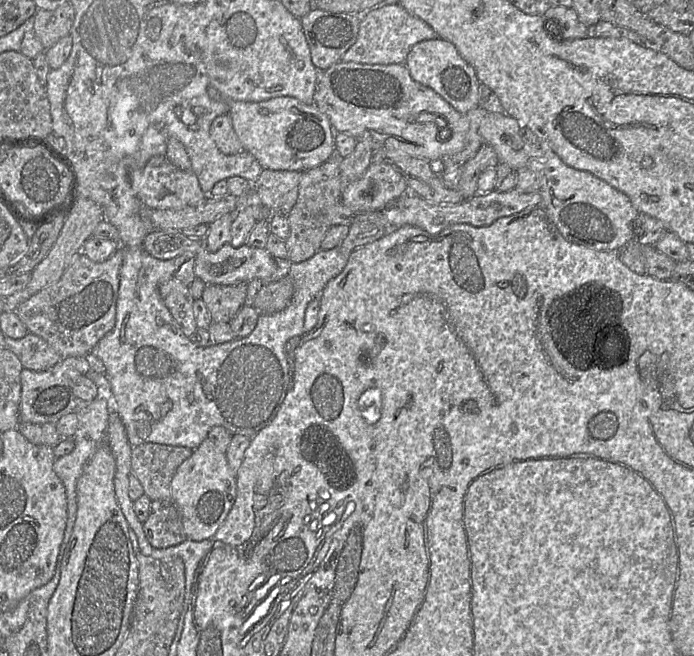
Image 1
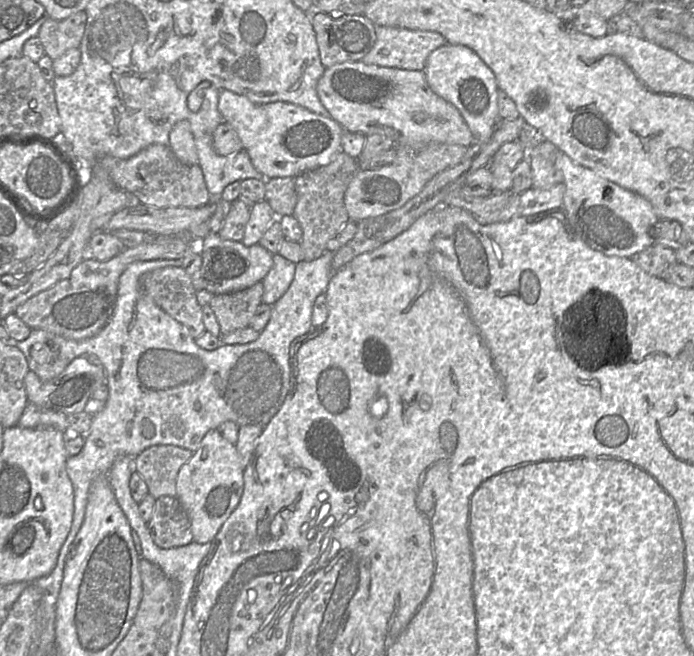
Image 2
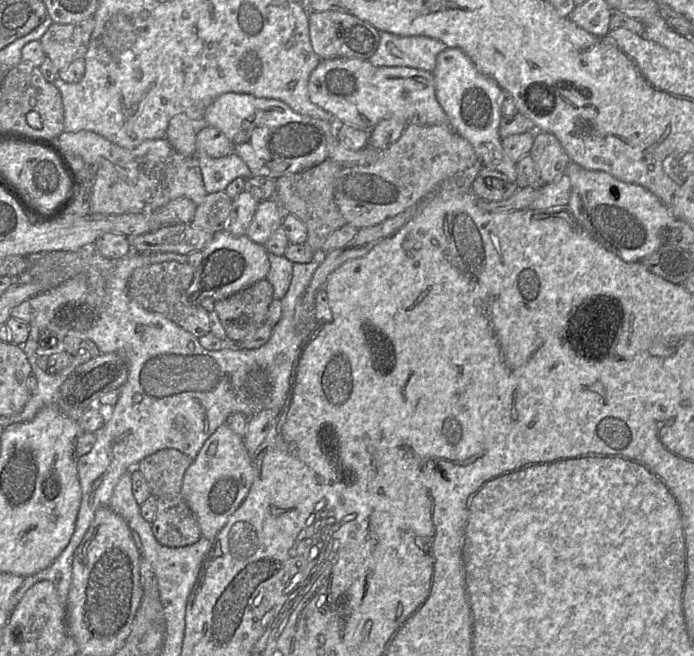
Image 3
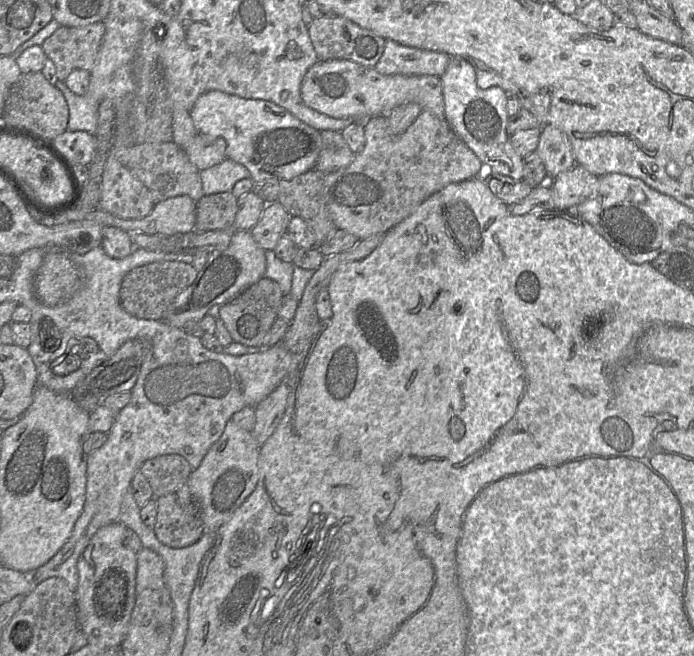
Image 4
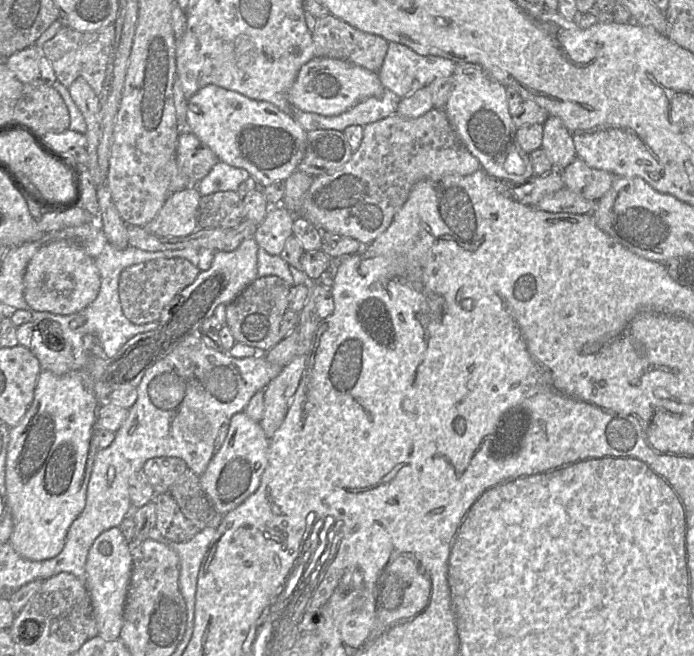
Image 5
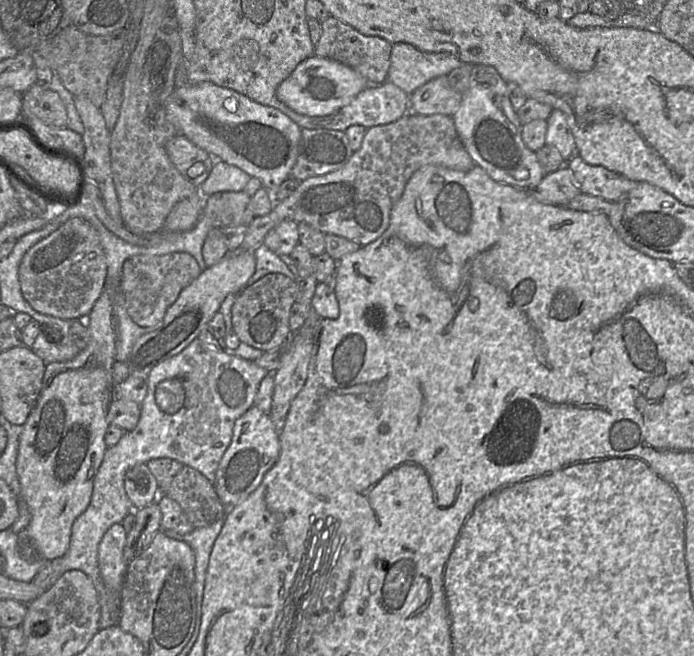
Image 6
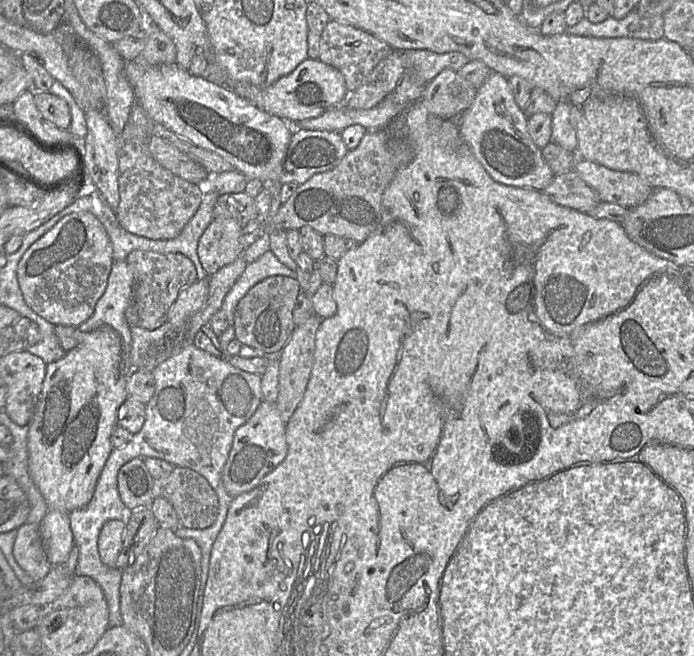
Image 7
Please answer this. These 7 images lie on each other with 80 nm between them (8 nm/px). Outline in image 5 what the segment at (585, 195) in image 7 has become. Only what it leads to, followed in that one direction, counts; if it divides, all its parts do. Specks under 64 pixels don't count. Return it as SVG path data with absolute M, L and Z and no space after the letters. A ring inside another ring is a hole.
M552 170L547 175L532 177L521 184L502 182L504 192L516 202L536 207L539 201L546 195L552 194L564 188L561 170Z

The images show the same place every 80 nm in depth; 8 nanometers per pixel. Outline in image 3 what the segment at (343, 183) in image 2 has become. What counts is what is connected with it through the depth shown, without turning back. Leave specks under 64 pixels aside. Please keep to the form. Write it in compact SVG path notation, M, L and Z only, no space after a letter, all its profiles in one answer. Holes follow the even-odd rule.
M327 159L321 164L302 172L280 177L276 180L275 196L285 213L299 218L307 228L306 245L315 255L321 255L322 246L327 237L346 224L334 198L334 183L343 167Z

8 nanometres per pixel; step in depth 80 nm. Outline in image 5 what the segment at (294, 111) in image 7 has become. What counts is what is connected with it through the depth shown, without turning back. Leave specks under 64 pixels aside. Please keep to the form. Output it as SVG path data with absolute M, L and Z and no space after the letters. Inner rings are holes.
M315 56L299 69L288 92L288 99L304 112L334 116L345 112L363 99L382 95L384 90L377 72L340 59Z

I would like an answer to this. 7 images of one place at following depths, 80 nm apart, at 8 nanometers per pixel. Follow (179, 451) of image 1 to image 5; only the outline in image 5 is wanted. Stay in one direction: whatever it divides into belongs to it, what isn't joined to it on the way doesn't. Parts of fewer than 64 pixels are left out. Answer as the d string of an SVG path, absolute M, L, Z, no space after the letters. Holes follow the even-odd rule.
M162 456L148 459L142 470L155 494L160 494L167 493L170 486L187 468L187 464L181 458Z

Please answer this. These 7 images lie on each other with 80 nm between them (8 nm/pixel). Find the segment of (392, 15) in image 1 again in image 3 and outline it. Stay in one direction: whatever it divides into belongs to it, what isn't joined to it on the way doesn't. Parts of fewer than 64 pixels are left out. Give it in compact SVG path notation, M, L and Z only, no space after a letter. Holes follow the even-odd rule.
M380 32L380 42L368 59L373 66L408 67L432 72L437 55L447 46L426 36L398 36Z

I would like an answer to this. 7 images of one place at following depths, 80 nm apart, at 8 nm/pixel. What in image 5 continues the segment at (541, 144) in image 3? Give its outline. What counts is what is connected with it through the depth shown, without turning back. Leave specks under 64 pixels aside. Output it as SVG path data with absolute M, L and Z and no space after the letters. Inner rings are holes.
M548 116L544 122L541 148L556 170L564 169L577 157L572 136L555 116Z

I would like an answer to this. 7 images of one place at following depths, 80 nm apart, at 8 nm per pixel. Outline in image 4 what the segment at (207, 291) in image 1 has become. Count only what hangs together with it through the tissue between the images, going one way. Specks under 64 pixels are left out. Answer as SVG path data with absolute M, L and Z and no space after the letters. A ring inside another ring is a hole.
M263 277L233 300L222 304L219 309L220 319L234 342L250 347L260 347L278 318L283 297L278 283L270 278Z

